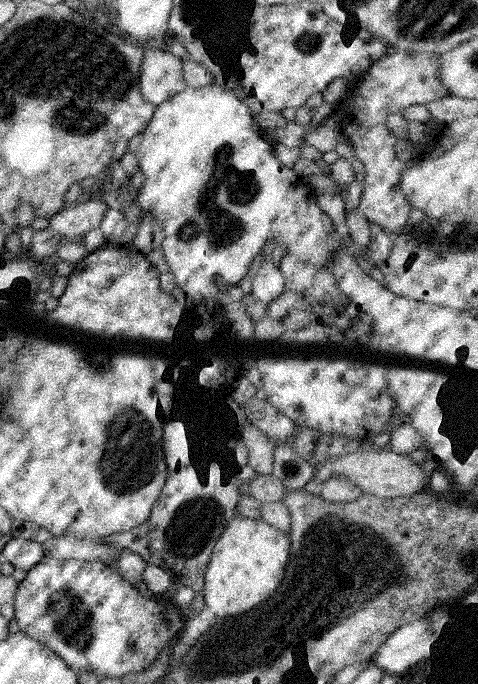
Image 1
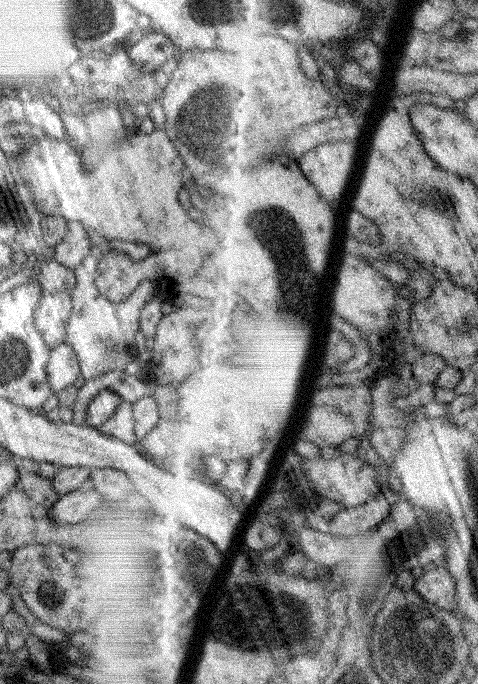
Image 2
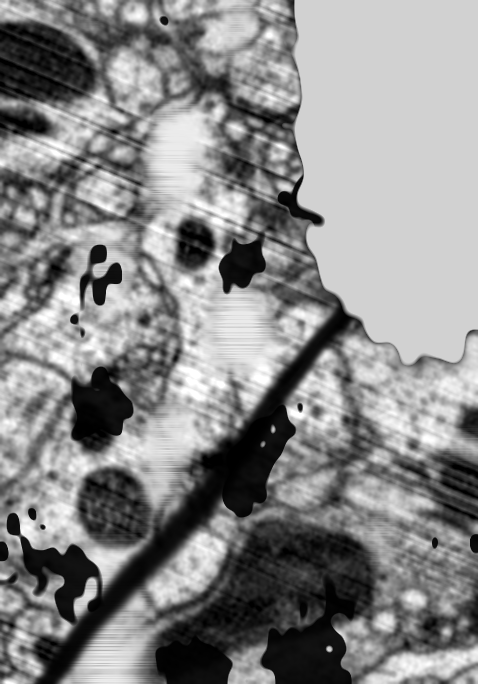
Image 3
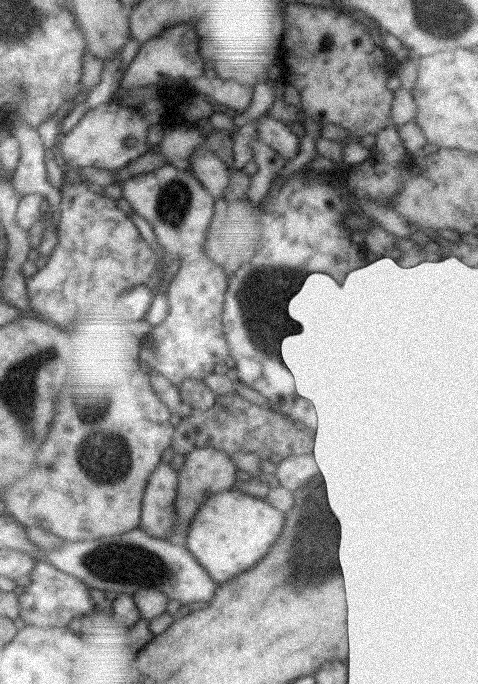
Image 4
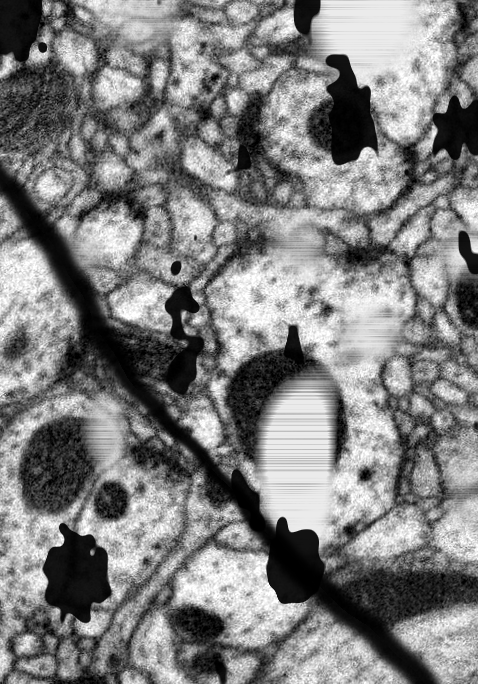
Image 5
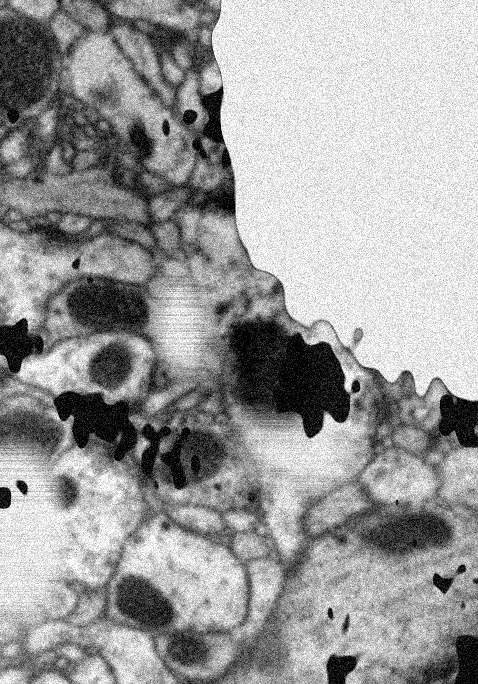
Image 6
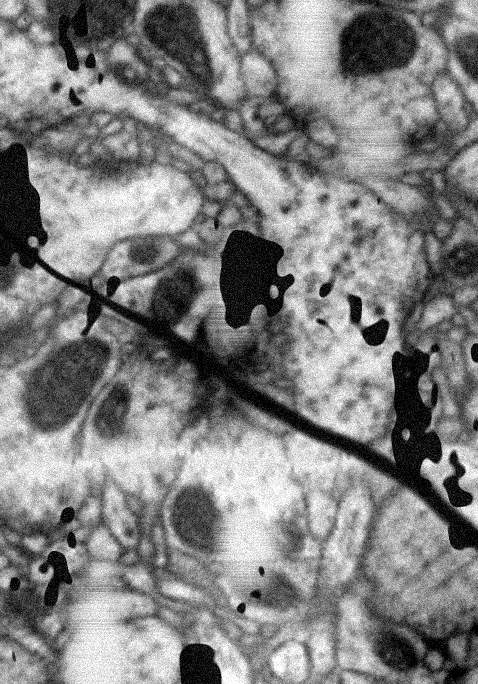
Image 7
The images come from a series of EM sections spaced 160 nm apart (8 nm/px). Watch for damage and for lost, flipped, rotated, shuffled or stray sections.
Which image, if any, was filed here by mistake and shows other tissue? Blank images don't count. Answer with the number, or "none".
2

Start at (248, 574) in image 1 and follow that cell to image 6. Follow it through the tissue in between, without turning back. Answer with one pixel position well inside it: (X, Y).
(168, 581)

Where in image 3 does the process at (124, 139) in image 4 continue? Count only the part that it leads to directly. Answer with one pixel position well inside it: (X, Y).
(110, 189)

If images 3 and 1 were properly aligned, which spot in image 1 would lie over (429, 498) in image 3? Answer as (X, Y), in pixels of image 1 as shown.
(471, 475)

